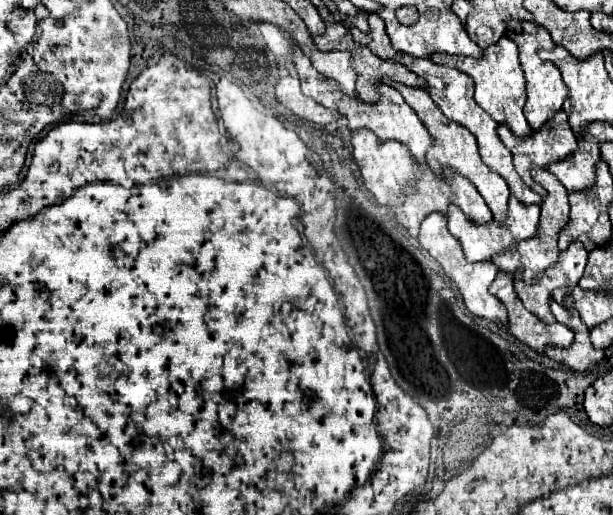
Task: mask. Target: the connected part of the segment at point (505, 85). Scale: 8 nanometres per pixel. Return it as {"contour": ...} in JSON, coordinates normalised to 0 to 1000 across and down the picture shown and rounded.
{"contour":[[[819,70],[809,85],[790,93],[783,113],[767,113],[767,109],[734,109],[724,101],[708,101],[701,109],[705,120],[711,124],[728,124],[737,132],[747,132],[754,140],[760,140],[763,148],[773,151],[777,163],[777,198],[812,237],[812,241],[825,241],[835,256],[842,256],[842,264],[855,264],[865,260],[868,252],[861,249],[861,233],[852,221],[852,206],[858,198],[858,175],[855,175],[855,140],[848,136],[848,120],[845,120],[845,93],[842,82],[829,70]]]}

